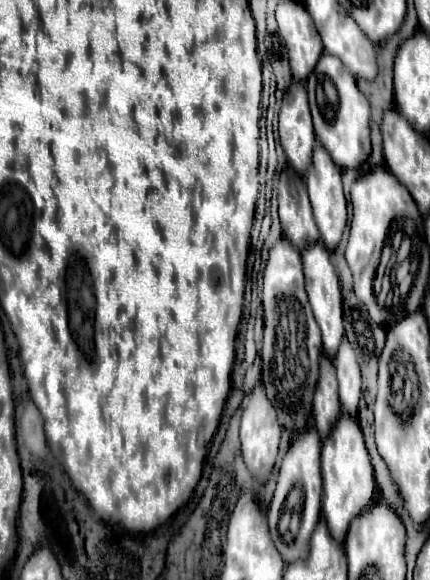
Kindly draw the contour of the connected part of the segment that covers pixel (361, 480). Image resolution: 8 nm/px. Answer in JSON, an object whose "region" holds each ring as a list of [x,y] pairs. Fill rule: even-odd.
{"region":[[[341,414],[337,426],[333,426],[329,438],[323,442],[321,450],[321,474],[323,474],[323,506],[321,512],[329,522],[329,530],[337,534],[337,538],[345,538],[349,522],[361,514],[373,500],[373,466],[369,460],[369,452],[365,446],[365,438],[359,422],[349,418],[349,414]]]}

